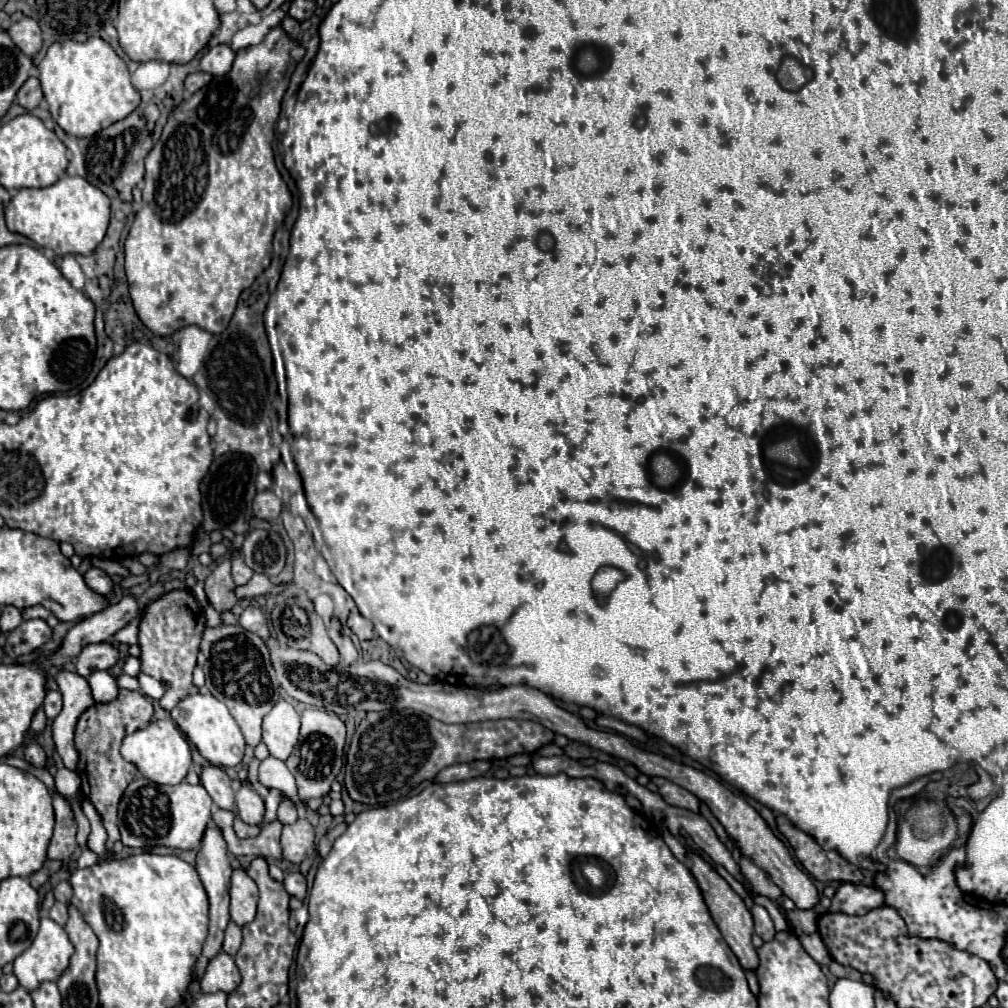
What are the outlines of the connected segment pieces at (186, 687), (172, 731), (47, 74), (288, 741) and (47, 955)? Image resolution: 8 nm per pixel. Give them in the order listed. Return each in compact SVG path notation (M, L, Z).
M174 590L152 602L140 622L140 648L142 648L142 672L158 680L166 680L168 688L160 700L164 710L172 710L180 698L198 692L192 684L192 670L196 666L196 654L204 632L204 614L200 604L188 590Z
M154 720L144 730L136 730L134 734L124 738L120 750L128 762L138 766L144 778L156 784L180 784L186 778L188 768L192 764L188 740L172 720Z
M88 38L86 42L54 42L44 60L38 64L38 70L50 114L70 136L90 138L104 130L104 126L126 118L140 104L140 94L130 84L126 62L102 38Z
M284 700L274 704L274 708L266 714L262 724L264 744L268 746L274 758L280 758L282 762L288 760L288 754L296 746L298 728L300 728L298 712Z
M44 916L40 920L40 932L34 938L32 946L14 960L14 976L18 978L18 984L22 988L32 992L32 990L36 990L36 986L40 986L40 982L56 982L68 970L72 954L74 954L74 946L70 944L64 928Z

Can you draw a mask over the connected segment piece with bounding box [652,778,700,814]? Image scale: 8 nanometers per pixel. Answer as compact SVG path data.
M652 778L652 782L658 786L660 796L662 796L668 804L678 806L678 808L686 808L686 810L692 810L692 812L700 814L700 800L698 800L692 792L676 786L674 782L668 782L666 778Z

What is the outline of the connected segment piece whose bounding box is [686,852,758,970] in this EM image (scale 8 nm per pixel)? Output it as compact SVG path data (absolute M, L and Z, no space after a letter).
M688 852L686 856L692 860L690 872L692 872L692 876L694 876L696 882L698 882L698 886L700 886L700 890L702 890L702 896L704 896L704 902L706 902L706 906L708 906L708 910L710 910L714 922L716 922L716 926L720 928L724 940L730 944L732 952L738 956L742 968L752 968L752 970L754 970L754 968L758 966L758 956L756 956L756 948L754 948L752 942L750 942L752 932L754 932L754 924L752 924L752 914L750 914L750 910L746 908L744 900L728 886L728 882L726 882L702 856L692 854L692 852Z

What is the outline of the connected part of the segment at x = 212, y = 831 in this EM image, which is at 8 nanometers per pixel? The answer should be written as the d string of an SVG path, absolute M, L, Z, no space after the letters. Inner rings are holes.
M210 824L204 832L204 838L202 838L202 844L200 844L200 850L198 850L198 856L196 856L196 870L200 874L200 880L206 888L206 894L210 898L210 930L208 930L208 938L204 942L204 948L202 948L202 954L200 958L196 960L196 966L194 966L194 978L200 980L204 976L204 970L208 966L208 962L222 952L222 940L224 940L224 930L230 922L230 876L232 876L232 868L230 868L230 862L228 862L228 850L226 850L226 842L220 834L220 830Z

